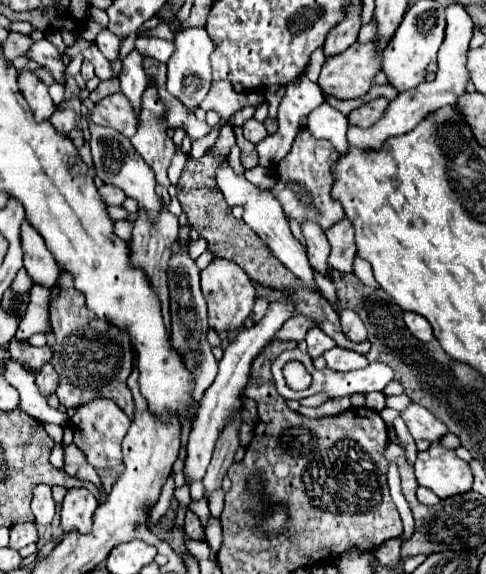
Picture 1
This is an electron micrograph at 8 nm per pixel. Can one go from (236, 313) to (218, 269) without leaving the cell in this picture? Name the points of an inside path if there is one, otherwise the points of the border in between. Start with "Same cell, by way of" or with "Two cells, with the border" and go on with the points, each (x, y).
Same cell, by way of (232, 307)

